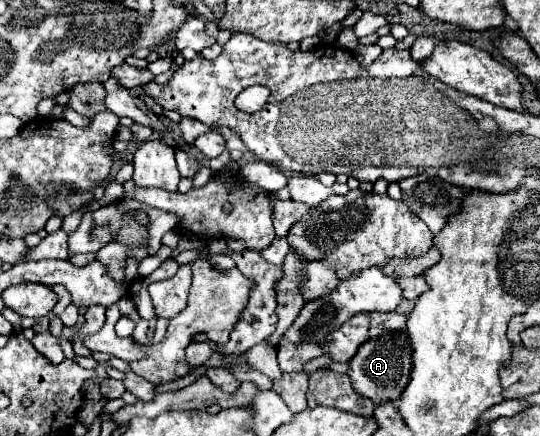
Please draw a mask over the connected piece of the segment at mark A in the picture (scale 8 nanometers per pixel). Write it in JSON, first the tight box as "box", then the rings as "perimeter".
{"box":[349,333,409,403],"perimeter":[[[407,333],[401,335],[381,335],[381,339],[369,339],[359,347],[357,355],[349,361],[349,377],[353,389],[361,395],[379,403],[381,399],[399,399],[405,383],[409,379],[409,343]]]}

